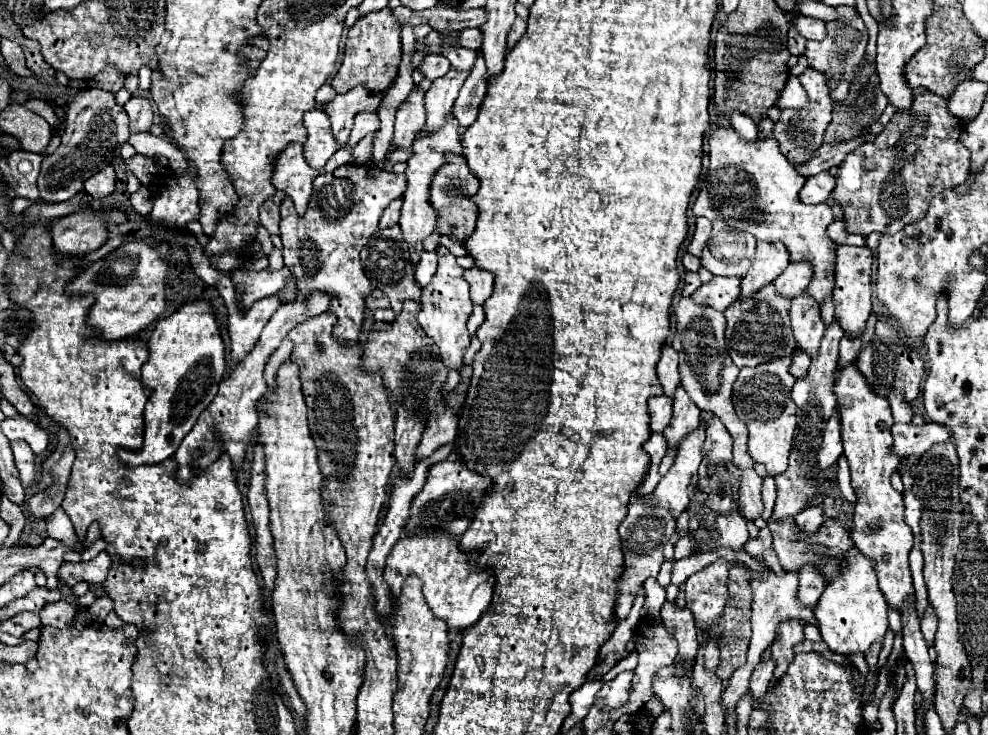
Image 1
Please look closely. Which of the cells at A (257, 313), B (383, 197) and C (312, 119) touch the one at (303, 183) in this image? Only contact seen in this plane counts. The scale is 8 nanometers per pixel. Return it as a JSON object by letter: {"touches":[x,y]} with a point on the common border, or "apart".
{"A":"apart","B":{"touches":[309,198]},"C":{"touches":[306,161]}}

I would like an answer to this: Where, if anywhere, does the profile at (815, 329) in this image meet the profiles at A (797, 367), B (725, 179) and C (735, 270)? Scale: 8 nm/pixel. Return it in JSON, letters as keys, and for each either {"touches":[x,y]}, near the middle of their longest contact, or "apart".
{"A":{"touches":[805,353]},"B":{"touches":[812,300]},"C":"apart"}

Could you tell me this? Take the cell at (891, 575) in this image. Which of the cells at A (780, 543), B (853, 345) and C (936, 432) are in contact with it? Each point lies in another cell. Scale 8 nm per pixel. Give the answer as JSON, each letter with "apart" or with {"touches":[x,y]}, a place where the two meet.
{"A":{"touches":[852,538]},"B":{"touches":[846,366]},"C":{"touches":[892,443]}}

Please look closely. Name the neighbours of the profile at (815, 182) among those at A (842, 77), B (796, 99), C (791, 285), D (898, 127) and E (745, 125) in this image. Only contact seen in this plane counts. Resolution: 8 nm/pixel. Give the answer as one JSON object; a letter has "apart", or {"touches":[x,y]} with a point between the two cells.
{"A":"apart","B":"apart","C":"apart","D":{"touches":[835,185]},"E":"apart"}

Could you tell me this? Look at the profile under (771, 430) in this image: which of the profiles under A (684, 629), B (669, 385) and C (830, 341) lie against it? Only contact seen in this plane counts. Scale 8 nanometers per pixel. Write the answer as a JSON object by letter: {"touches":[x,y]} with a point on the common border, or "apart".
{"A":"apart","B":"apart","C":{"touches":[795,428]}}

